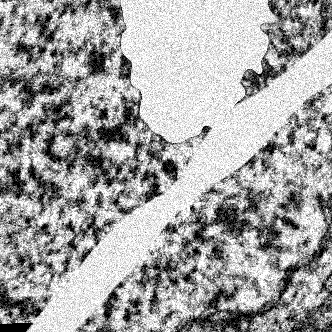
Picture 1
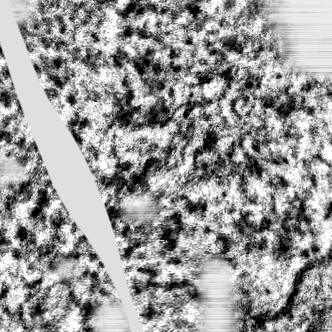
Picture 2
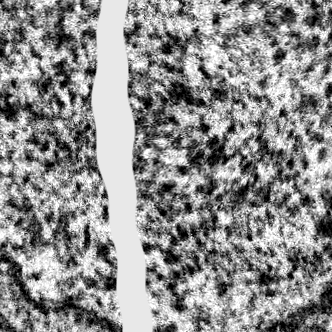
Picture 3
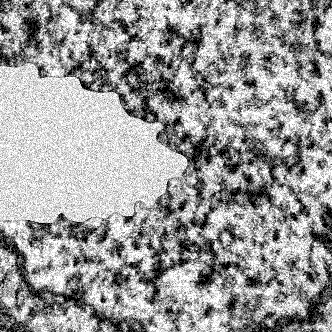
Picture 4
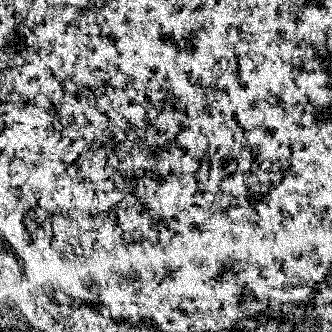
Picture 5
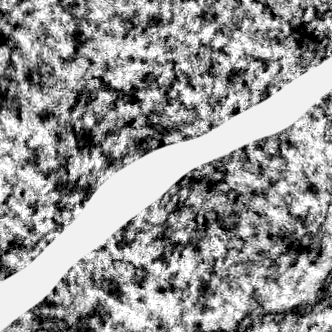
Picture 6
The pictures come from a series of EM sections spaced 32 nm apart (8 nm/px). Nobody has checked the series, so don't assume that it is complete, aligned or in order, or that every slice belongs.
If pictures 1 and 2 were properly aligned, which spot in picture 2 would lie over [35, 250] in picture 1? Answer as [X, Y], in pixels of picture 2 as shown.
[27, 310]

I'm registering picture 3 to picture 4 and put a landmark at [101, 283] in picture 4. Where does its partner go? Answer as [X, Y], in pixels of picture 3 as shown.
[95, 286]

